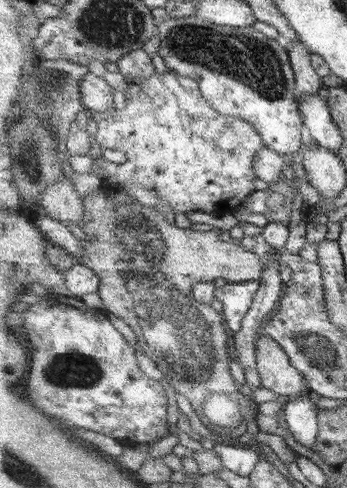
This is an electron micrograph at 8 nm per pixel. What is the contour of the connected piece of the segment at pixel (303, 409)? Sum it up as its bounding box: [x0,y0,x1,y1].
[284,393,320,449]

